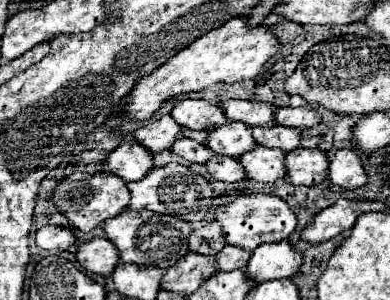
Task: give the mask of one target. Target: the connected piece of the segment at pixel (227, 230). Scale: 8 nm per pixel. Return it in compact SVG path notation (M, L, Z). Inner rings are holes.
M236 195L230 203L216 207L214 219L222 225L222 233L228 245L238 245L240 249L254 251L262 243L276 243L288 239L296 227L296 215L290 211L286 201L276 195Z

